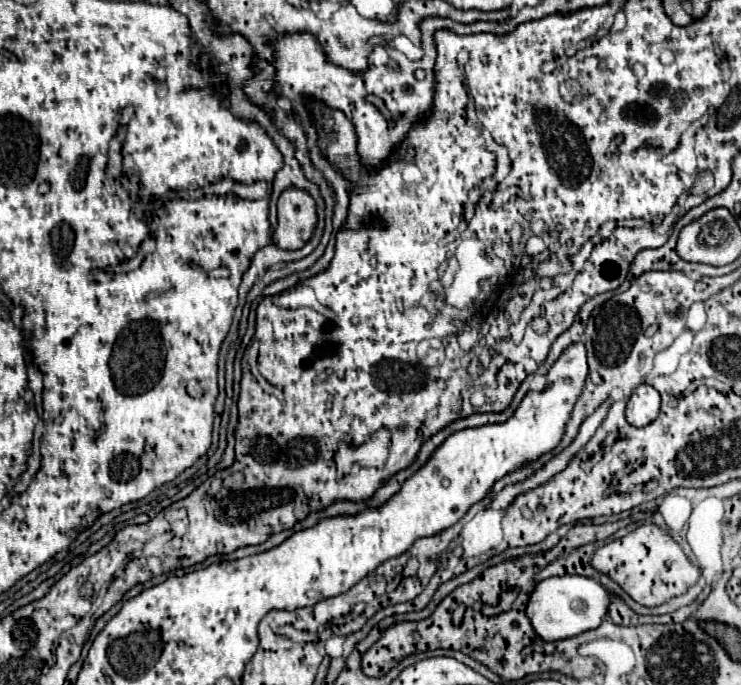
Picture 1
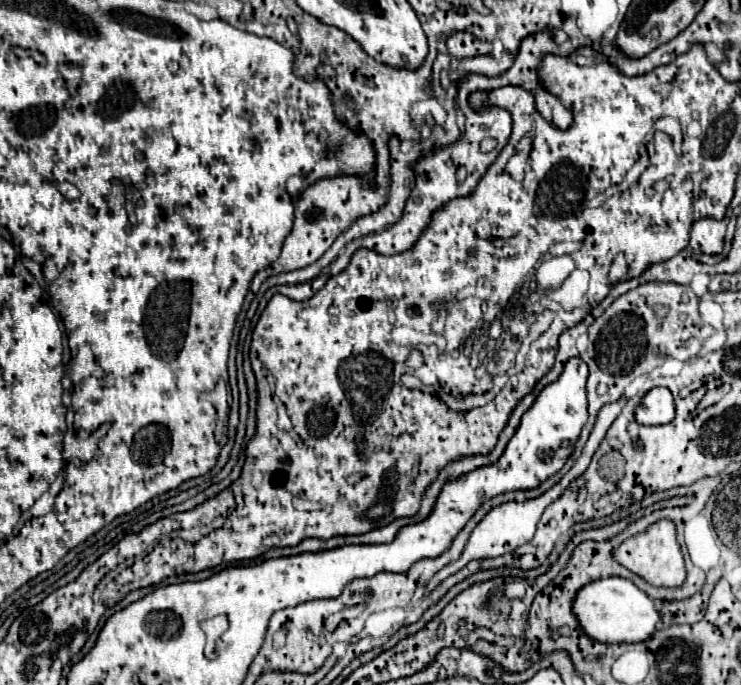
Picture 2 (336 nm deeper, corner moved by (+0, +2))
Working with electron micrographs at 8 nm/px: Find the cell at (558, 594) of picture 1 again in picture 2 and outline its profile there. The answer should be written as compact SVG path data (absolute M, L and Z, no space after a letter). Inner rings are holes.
M606 577L590 581L580 587L572 601L572 613L580 621L580 629L600 643L638 643L652 637L660 623L660 613L654 609L654 601L640 591L632 581L622 577Z

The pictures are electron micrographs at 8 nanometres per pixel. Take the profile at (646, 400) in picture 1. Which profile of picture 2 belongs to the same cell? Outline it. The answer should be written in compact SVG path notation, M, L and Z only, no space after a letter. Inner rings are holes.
M654 387L644 395L636 407L636 421L640 425L662 425L674 419L672 393L666 387Z

